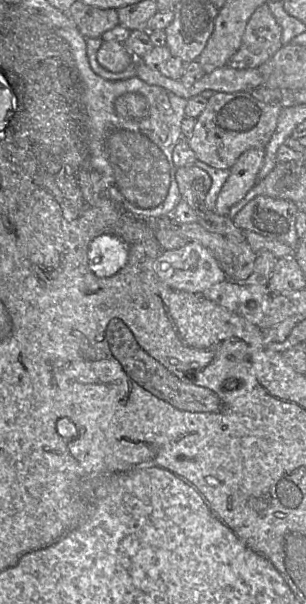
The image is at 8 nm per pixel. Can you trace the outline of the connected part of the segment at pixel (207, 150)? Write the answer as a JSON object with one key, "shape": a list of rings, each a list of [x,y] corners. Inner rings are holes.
{"shape":[[[251,91],[216,92],[196,118],[193,133],[186,139],[196,159],[217,169],[230,169],[245,151],[264,149],[274,133],[282,107],[267,104],[252,96]]]}

